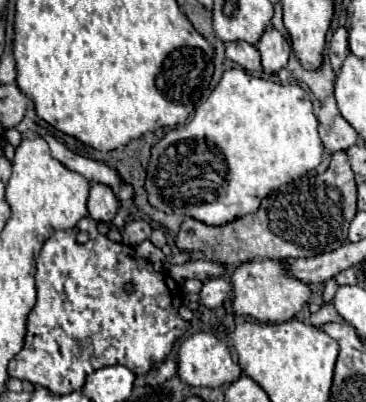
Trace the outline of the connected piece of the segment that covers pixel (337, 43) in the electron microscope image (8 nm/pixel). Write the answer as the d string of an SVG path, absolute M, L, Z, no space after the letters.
M340 26L340 28L332 34L332 40L330 40L330 62L332 62L334 72L340 70L342 62L346 60L348 54L350 54L350 48L348 48L348 30Z

